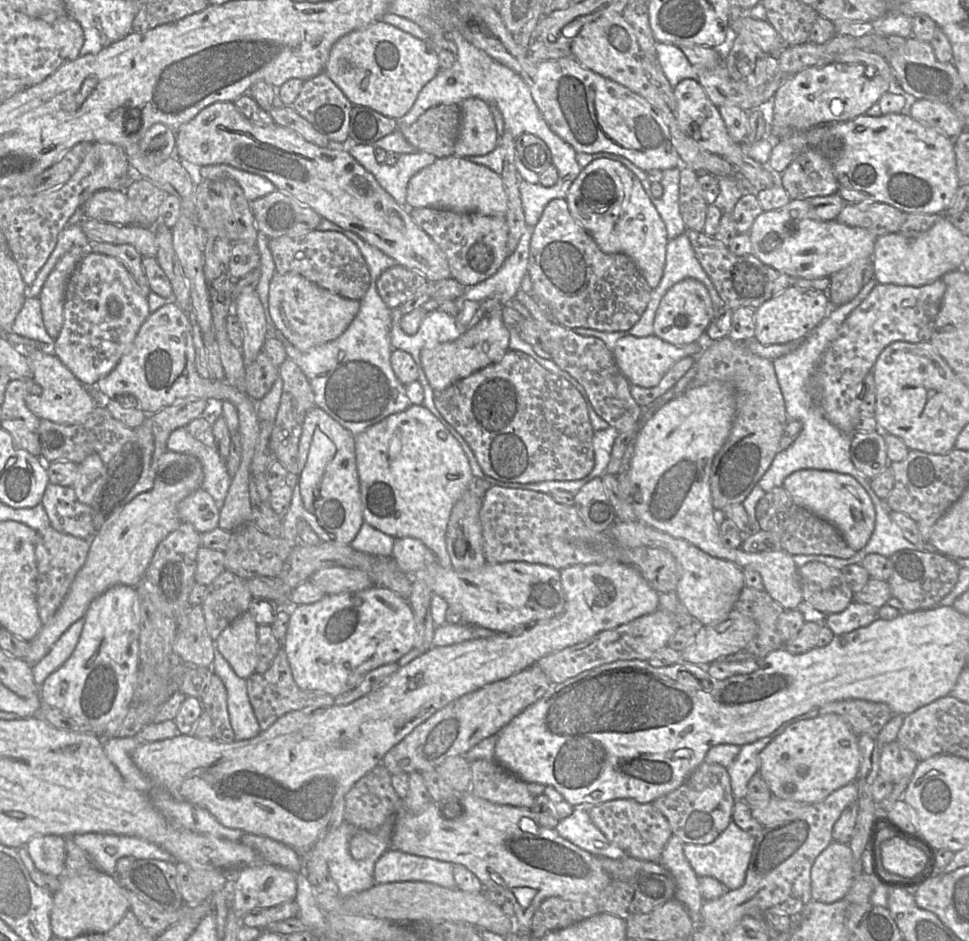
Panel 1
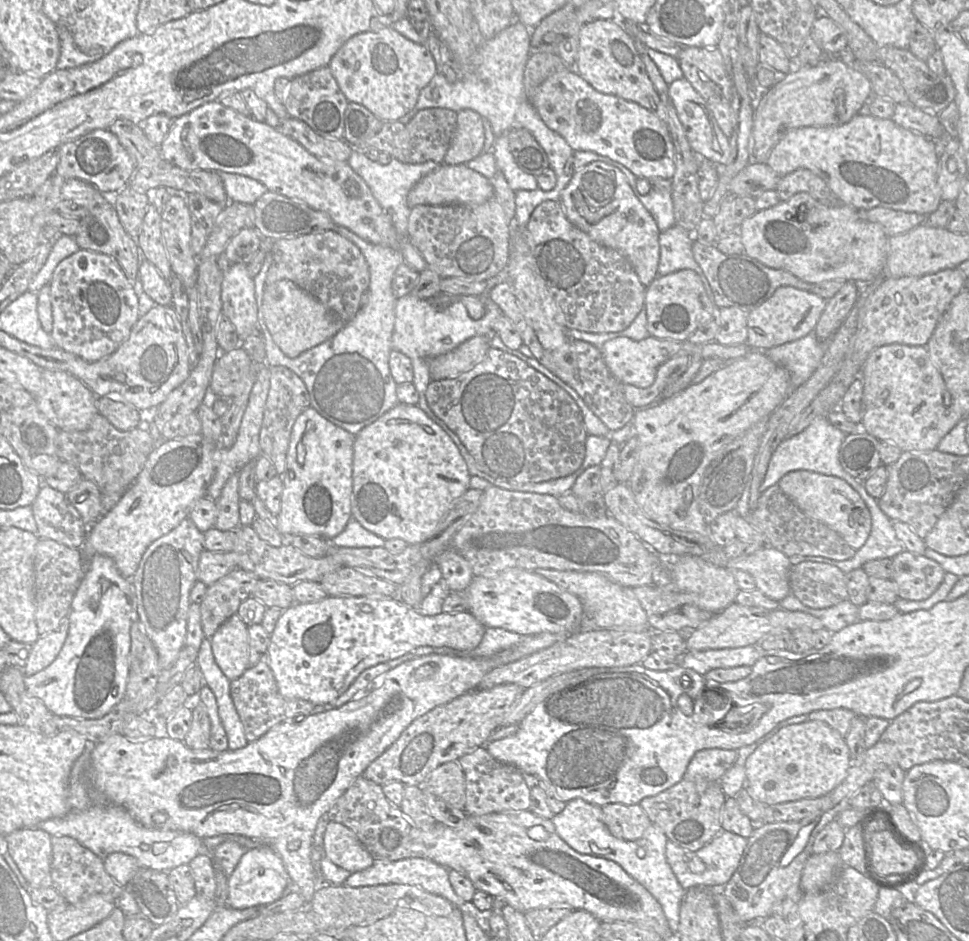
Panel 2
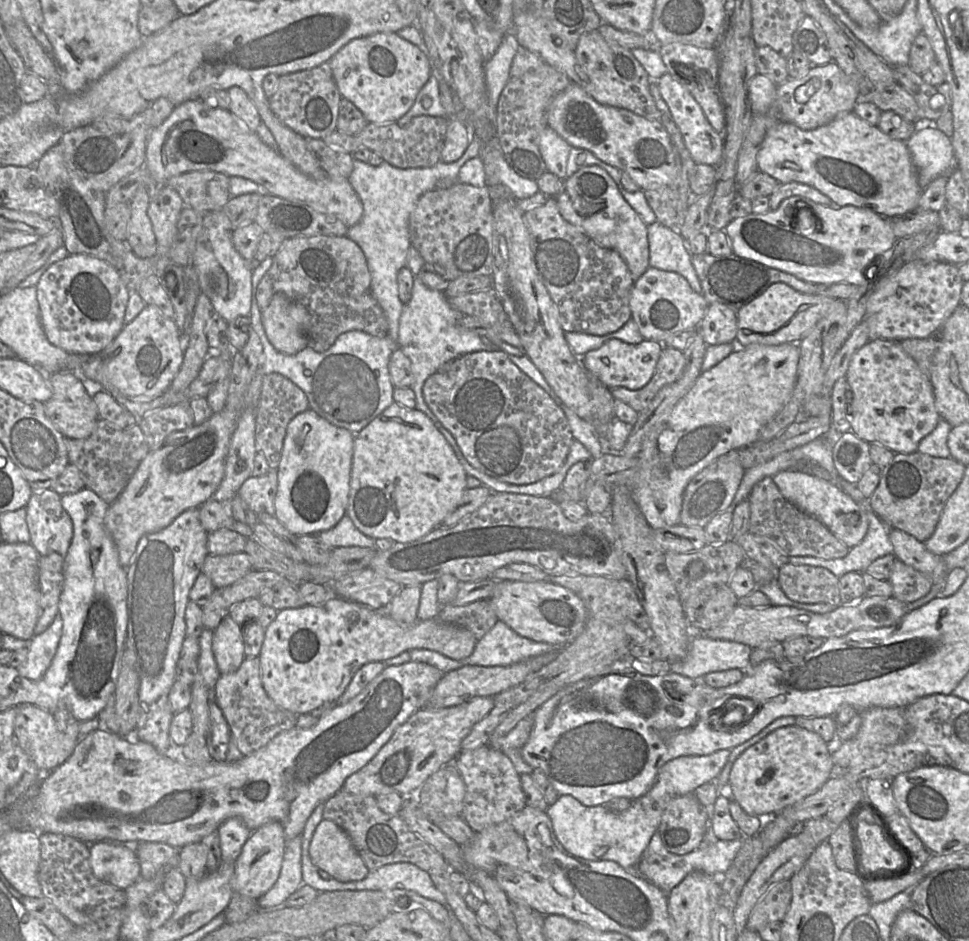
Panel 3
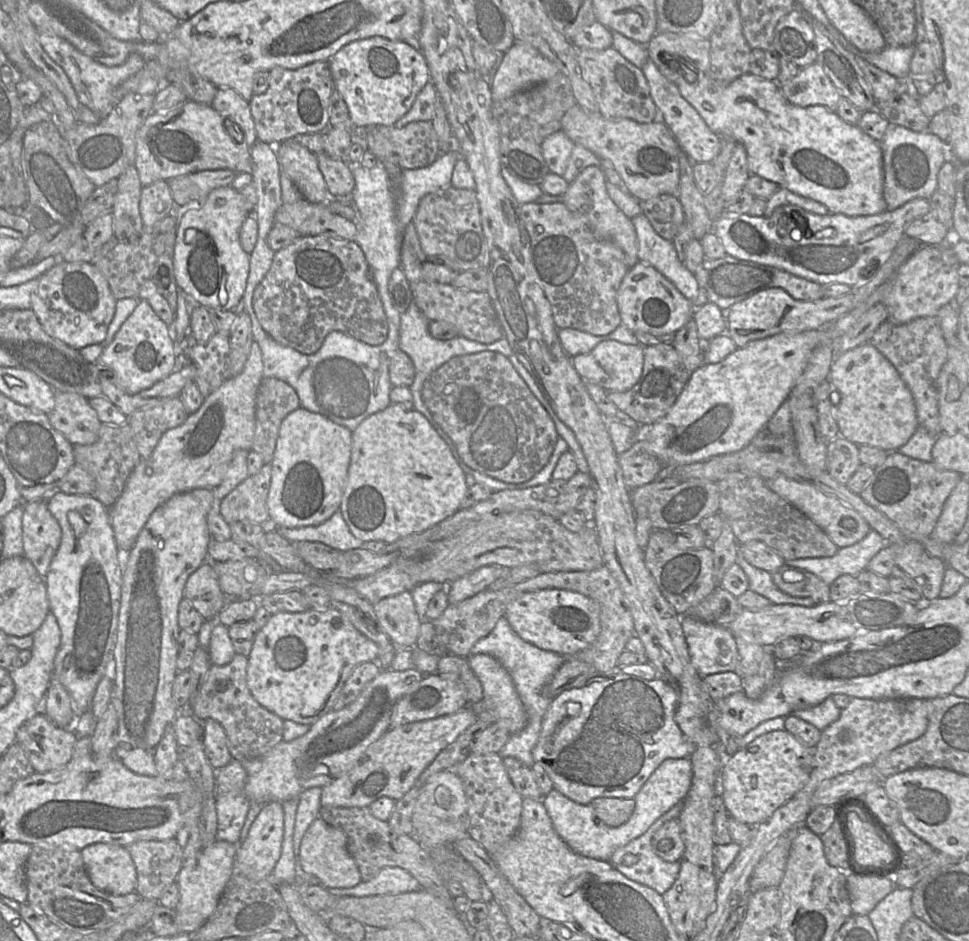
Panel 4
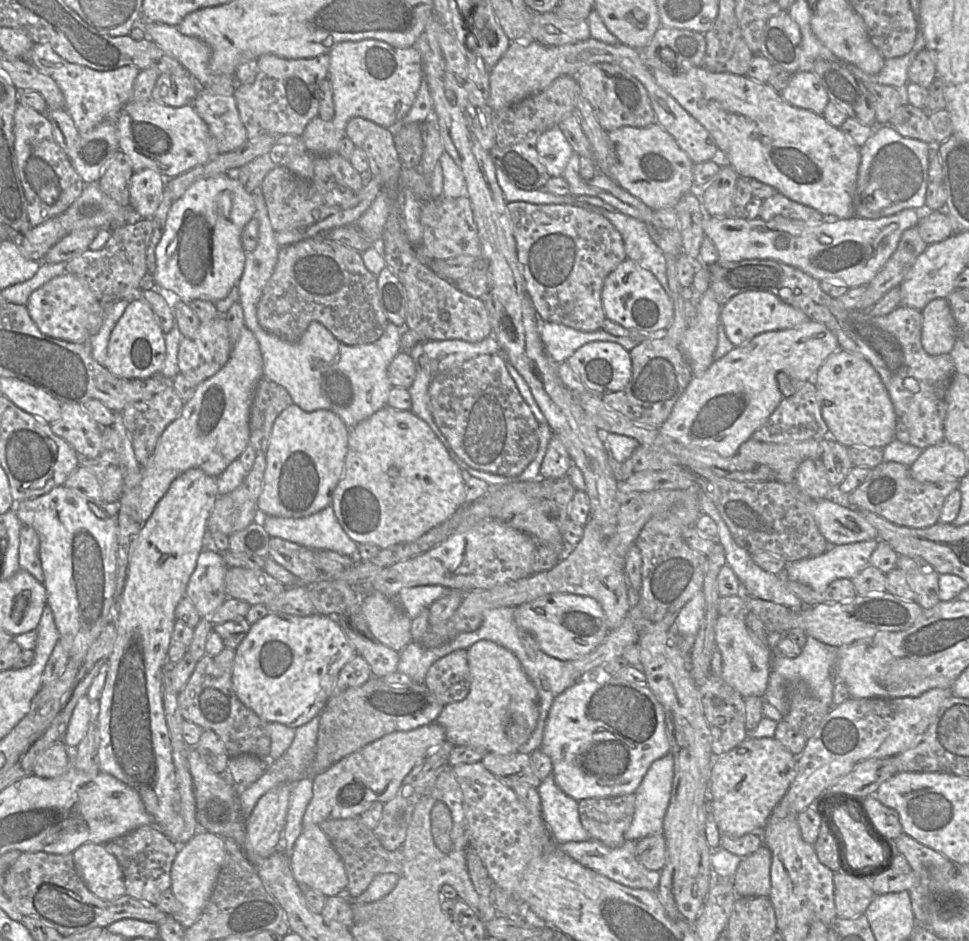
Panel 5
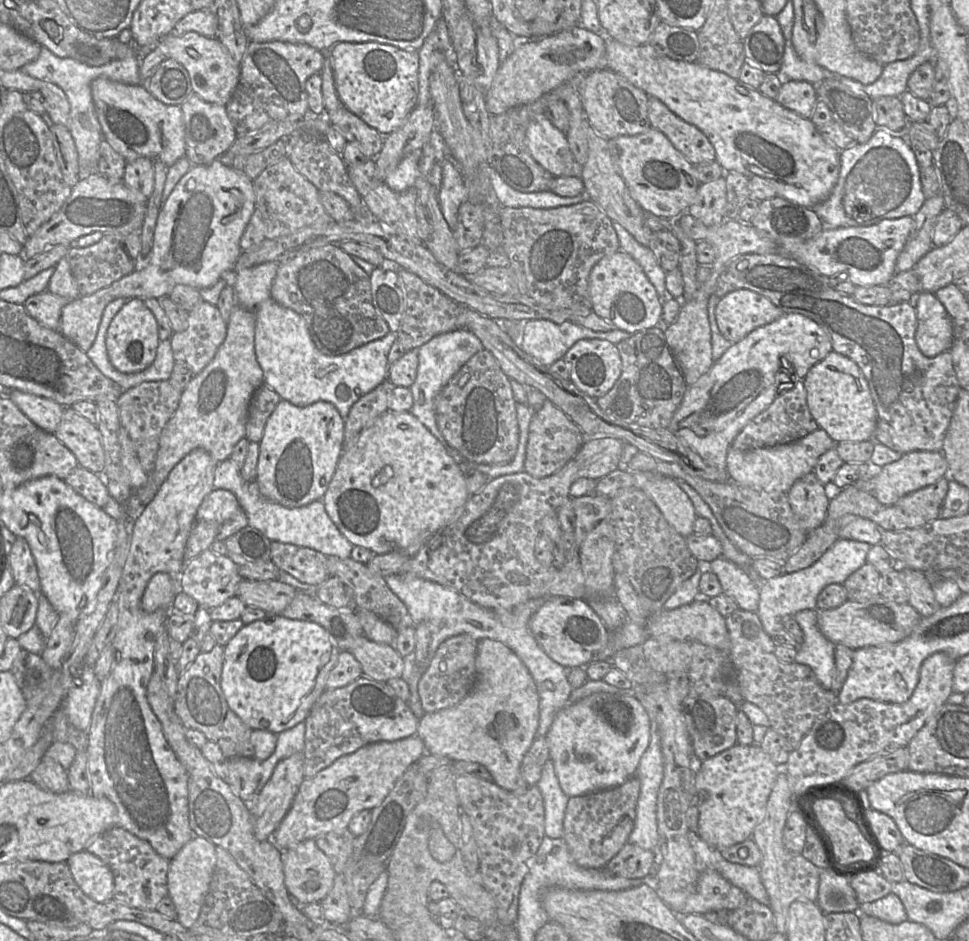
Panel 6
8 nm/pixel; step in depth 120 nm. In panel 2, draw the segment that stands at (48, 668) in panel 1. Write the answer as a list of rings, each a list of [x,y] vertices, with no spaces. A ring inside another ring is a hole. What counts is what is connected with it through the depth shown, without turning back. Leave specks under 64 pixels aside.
[[[68,616],[63,618],[59,627],[46,635],[41,635],[32,644],[26,664],[22,668],[26,676],[32,676],[49,666],[58,656],[67,638]]]

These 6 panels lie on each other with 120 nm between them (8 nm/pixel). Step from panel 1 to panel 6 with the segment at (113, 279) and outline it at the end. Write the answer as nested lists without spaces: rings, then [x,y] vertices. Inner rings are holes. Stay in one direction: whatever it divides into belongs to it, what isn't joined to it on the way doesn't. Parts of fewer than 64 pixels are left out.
[[[45,290],[28,297],[23,305],[27,313],[39,323],[52,330],[58,330],[61,310],[68,302],[66,298]]]

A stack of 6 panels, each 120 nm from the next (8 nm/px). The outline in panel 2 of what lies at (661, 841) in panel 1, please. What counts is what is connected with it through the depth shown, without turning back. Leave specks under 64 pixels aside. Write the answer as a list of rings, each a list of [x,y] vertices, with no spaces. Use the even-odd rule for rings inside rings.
[[[609,803],[601,807],[601,813],[609,832],[626,841],[638,840],[652,824],[639,804]]]

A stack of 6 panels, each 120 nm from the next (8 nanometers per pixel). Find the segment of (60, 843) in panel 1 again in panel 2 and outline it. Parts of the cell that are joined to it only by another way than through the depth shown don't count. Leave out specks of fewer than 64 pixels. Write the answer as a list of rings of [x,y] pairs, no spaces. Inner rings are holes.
[[[23,828],[4,839],[9,855],[27,882],[35,888],[52,887],[52,836],[39,828]]]

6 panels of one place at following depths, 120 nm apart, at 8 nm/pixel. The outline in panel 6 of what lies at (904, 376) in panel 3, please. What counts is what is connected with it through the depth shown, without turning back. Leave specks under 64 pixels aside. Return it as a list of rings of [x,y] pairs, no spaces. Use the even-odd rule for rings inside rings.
[[[832,350],[808,371],[802,382],[812,417],[835,443],[873,440],[877,412],[868,382],[855,362]]]

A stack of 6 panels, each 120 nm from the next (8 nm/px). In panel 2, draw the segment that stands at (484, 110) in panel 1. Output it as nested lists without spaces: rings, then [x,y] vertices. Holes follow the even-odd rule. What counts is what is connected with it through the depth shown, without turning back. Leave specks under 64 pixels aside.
[[[471,109],[458,111],[456,130],[443,163],[466,164],[483,152],[484,141],[482,116]]]

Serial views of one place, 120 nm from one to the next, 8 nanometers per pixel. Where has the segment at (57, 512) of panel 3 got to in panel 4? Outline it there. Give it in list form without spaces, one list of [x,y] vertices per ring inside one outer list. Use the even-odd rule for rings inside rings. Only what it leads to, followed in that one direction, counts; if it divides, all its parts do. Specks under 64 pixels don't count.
[[[46,498],[24,502],[22,532],[23,556],[31,561],[42,577],[45,577],[61,541],[61,527],[49,511]]]

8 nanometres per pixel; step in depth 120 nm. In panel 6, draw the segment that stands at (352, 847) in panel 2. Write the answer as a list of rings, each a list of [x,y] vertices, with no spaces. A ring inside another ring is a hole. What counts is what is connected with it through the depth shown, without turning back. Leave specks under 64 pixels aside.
[[[315,839],[282,851],[282,861],[285,886],[298,909],[322,901],[331,891],[337,873]]]

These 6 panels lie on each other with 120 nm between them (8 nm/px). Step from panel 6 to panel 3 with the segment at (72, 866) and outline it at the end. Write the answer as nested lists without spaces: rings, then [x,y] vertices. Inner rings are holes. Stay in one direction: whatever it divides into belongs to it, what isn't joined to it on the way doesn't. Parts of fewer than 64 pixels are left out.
[[[99,841],[88,845],[91,869],[100,881],[126,890],[140,878],[134,844]]]

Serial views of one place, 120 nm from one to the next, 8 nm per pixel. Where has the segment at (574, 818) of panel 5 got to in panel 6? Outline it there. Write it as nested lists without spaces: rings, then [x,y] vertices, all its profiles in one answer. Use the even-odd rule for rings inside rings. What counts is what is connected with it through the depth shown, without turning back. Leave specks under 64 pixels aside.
[[[550,758],[543,765],[541,777],[536,786],[543,799],[545,835],[551,838],[562,838],[563,819],[569,797],[559,785]]]

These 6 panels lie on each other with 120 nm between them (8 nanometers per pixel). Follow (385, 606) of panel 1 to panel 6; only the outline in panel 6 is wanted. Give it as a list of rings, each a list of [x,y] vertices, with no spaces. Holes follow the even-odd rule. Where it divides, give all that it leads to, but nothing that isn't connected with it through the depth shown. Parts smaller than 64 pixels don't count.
[[[268,615],[244,625],[224,649],[221,688],[229,707],[252,730],[266,730],[276,734],[305,722],[313,705],[327,689],[328,674],[340,654],[329,633],[321,625],[282,615]]]

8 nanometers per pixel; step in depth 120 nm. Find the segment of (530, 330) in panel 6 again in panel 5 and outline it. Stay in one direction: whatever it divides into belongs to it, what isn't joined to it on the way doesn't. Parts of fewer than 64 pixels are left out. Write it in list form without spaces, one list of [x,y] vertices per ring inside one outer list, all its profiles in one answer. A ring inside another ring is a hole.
[[[540,321],[540,336],[547,353],[556,363],[567,362],[578,348],[589,342],[614,342],[628,351],[639,343],[629,337],[615,336],[603,330],[585,332],[547,321]]]

